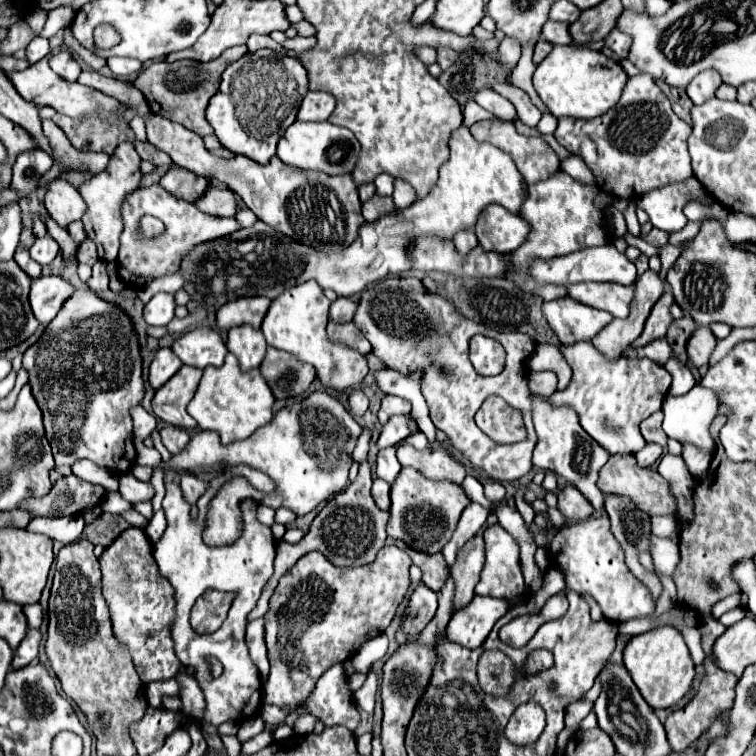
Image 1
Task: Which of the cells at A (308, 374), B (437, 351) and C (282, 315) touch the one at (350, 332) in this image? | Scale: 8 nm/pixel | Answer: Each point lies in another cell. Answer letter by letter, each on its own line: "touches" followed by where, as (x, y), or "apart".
A: apart
B: touches (364, 335)
C: touches (342, 342)

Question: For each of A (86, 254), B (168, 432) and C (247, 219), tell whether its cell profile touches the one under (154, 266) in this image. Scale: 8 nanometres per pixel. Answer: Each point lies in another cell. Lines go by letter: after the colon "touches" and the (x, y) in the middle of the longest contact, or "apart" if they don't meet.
A: apart
B: apart
C: touches (237, 221)

